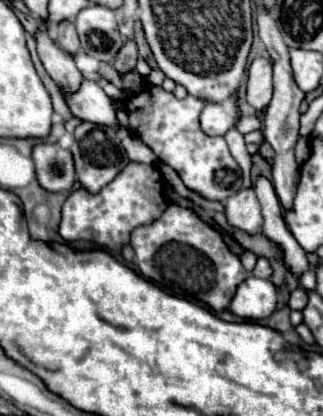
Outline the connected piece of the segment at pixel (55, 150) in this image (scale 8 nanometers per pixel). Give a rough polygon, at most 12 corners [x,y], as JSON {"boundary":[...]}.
{"boundary":[[40,142],[32,148],[36,178],[48,192],[76,182],[72,152]]}

